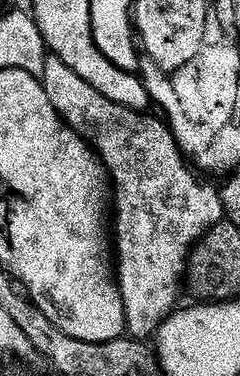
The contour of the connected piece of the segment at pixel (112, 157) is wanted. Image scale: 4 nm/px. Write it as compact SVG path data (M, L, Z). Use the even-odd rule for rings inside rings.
M48 54L45 73L41 76L45 93L53 101L53 109L86 143L90 143L99 156L113 184L113 251L117 256L117 278L123 308L127 318L127 331L140 341L147 341L158 332L160 325L180 306L179 286L182 288L187 264L193 252L207 238L207 234L224 222L223 197L218 186L202 183L196 168L184 155L174 137L172 128L142 110L134 111L125 105L101 97L89 81L77 77L65 61Z

